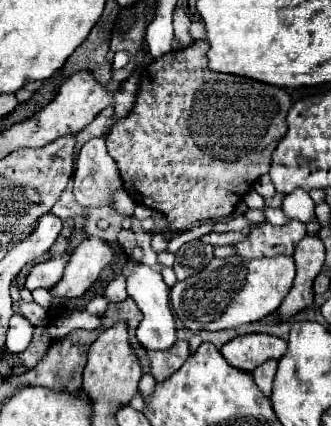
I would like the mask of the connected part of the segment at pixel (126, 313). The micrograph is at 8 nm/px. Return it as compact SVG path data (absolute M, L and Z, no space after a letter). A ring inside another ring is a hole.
M126 299L120 303L120 309L108 309L106 315L112 315L112 327L118 323L118 321L124 321L128 325L128 333L130 333L130 339L132 339L132 333L136 331L138 323L142 321L142 311L136 307L136 303L132 299Z

